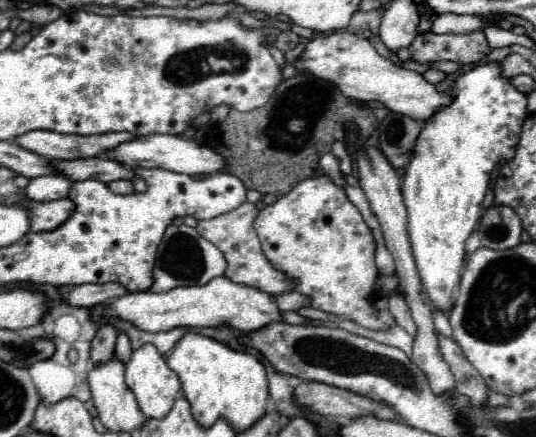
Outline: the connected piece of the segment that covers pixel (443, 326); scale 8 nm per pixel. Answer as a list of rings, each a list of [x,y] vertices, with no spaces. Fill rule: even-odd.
[[[433,308],[433,322],[435,322],[435,330],[437,330],[437,332],[441,332],[441,334],[445,334],[445,336],[451,338],[449,320],[447,320],[447,316],[445,316],[441,310],[437,310],[437,308]]]

